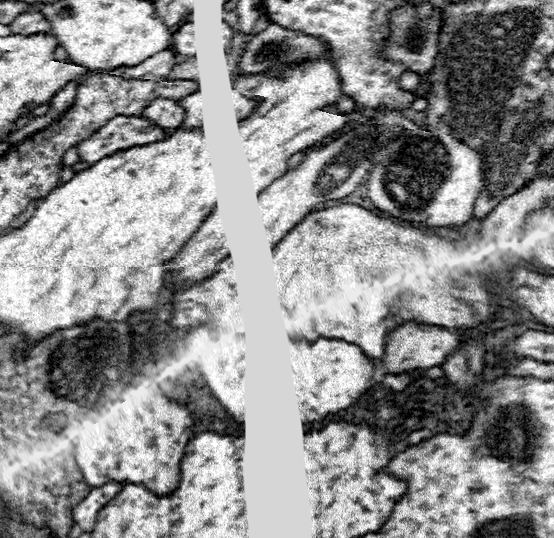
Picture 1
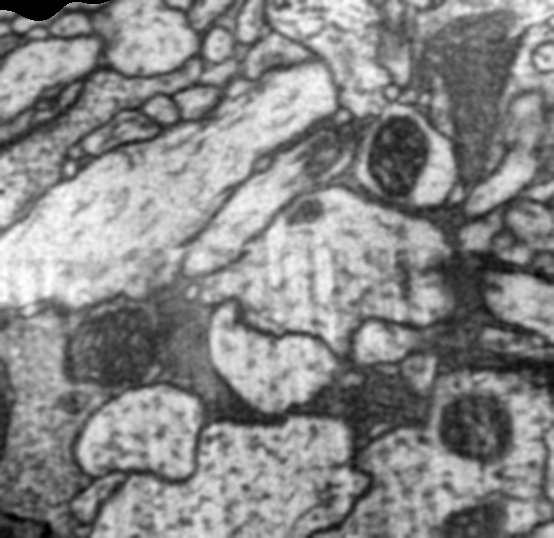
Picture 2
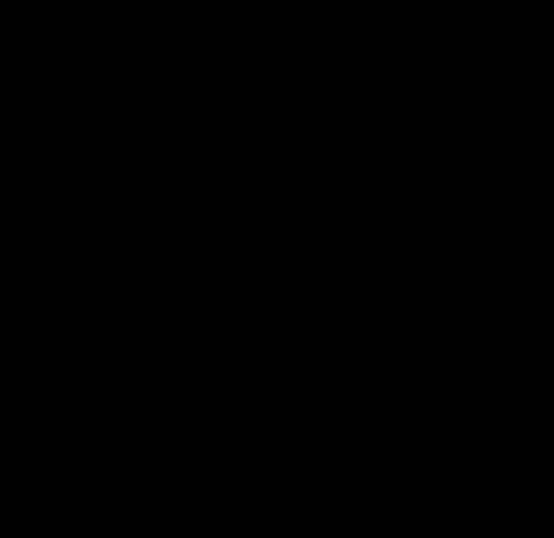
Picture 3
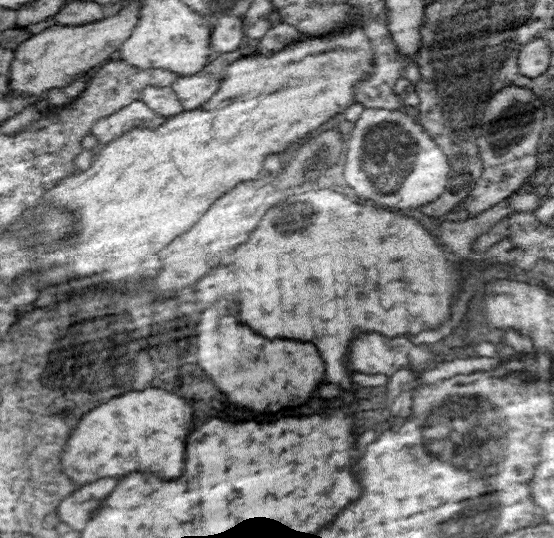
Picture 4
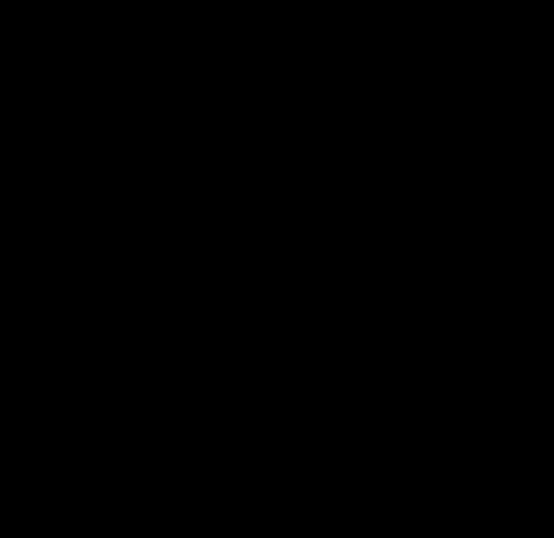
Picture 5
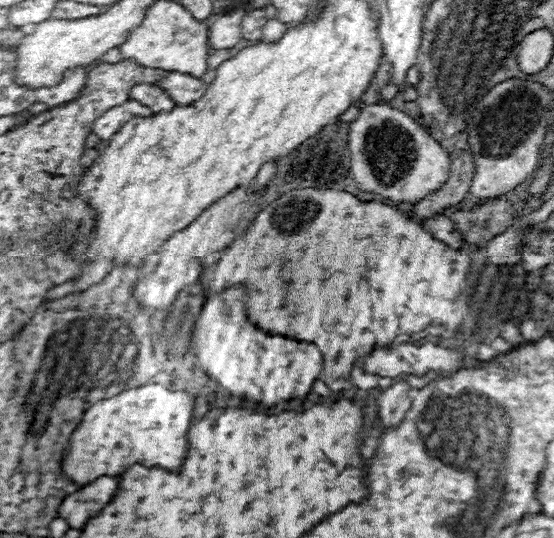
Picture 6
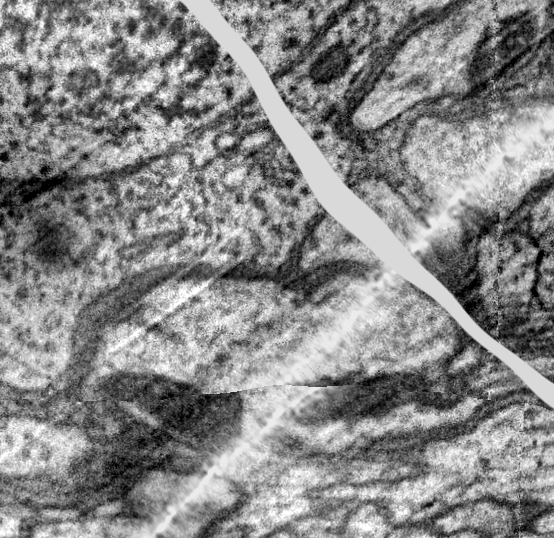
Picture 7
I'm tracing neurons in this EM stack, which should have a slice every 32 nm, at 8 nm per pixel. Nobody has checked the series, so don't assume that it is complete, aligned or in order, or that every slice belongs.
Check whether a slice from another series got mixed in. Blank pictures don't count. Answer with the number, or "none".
7

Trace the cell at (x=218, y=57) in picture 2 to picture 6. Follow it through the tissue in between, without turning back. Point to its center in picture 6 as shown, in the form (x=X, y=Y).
(x=228, y=31)

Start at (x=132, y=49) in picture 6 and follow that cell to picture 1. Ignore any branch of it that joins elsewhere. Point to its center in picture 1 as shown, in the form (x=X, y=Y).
(x=107, y=28)

